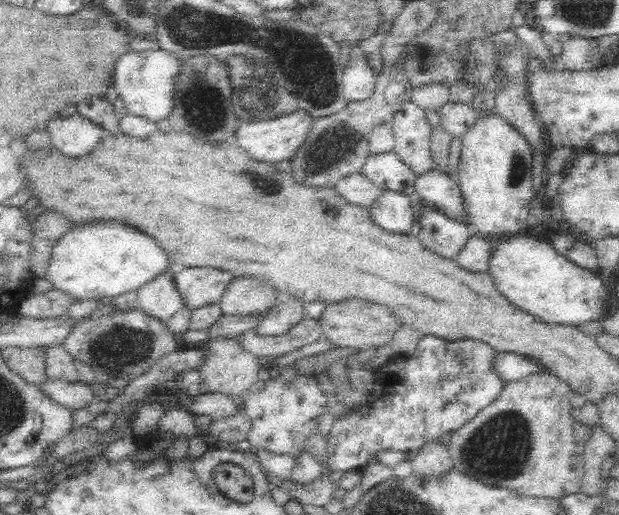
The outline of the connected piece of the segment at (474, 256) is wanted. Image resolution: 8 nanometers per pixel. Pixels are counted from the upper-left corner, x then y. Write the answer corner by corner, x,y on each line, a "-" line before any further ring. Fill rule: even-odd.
472,232
459,250
451,257
462,269
473,272
486,272
487,257
489,256
489,243
486,238
480,237
478,233

